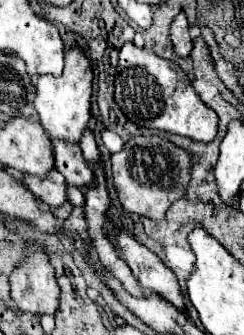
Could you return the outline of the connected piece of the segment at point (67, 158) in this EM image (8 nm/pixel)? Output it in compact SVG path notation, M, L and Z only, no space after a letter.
M53 144L55 152L55 168L65 176L67 186L77 186L77 188L93 188L95 184L95 174L93 170L87 168L81 152L73 156L69 148L61 148L61 144Z

